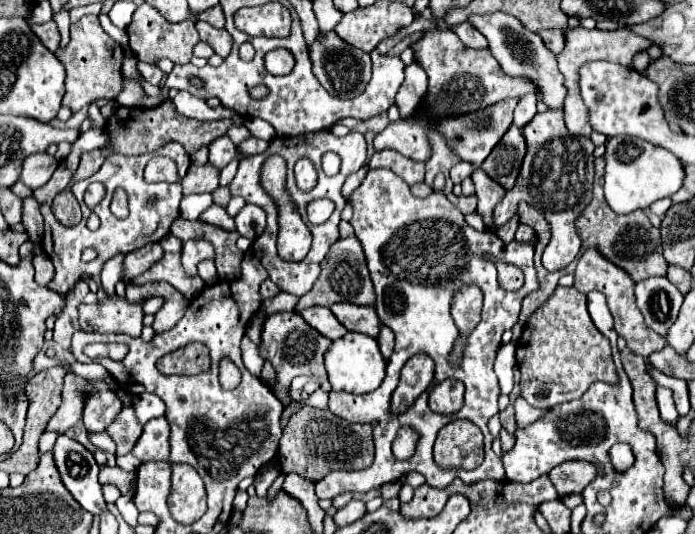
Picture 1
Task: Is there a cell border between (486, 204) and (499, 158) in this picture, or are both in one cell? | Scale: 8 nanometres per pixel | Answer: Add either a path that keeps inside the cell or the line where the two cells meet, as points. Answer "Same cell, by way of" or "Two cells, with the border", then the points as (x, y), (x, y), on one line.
Two cells, with the border (481, 167), (490, 178), (496, 180), (507, 191)

